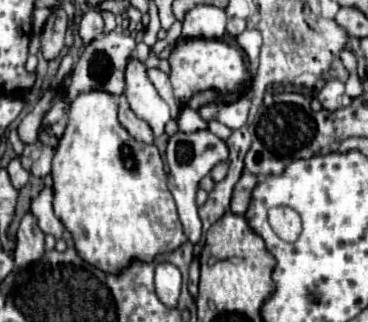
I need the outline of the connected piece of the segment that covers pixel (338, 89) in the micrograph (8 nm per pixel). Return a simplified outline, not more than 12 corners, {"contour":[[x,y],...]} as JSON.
{"contour":[[338,80],[318,92],[322,108],[338,110],[352,102]]}

